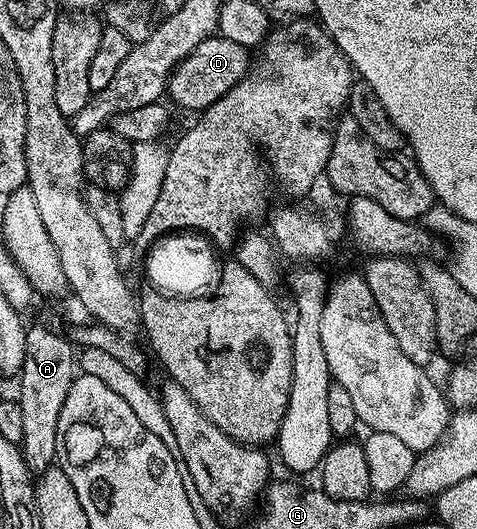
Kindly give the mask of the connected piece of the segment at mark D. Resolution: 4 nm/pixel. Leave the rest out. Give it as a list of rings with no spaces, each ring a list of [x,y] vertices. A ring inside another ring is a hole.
[[[212,37],[201,41],[193,53],[189,53],[175,66],[171,76],[167,78],[166,94],[171,95],[170,102],[176,108],[184,107],[187,111],[202,113],[206,107],[213,105],[229,89],[236,87],[238,83],[249,74],[253,59],[249,56],[248,48],[237,45],[237,41],[229,41],[222,37]]]

